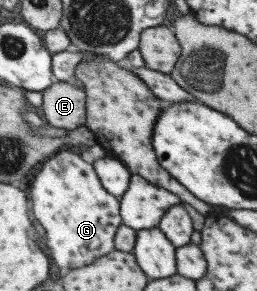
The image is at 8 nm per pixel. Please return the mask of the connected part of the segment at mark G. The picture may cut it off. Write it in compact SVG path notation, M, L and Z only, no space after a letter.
M58 150L54 157L44 161L30 184L30 200L32 200L32 216L46 230L46 248L56 266L78 269L115 250L112 240L121 224L119 199L102 188L93 166L82 161L79 154L75 154L73 150Z

